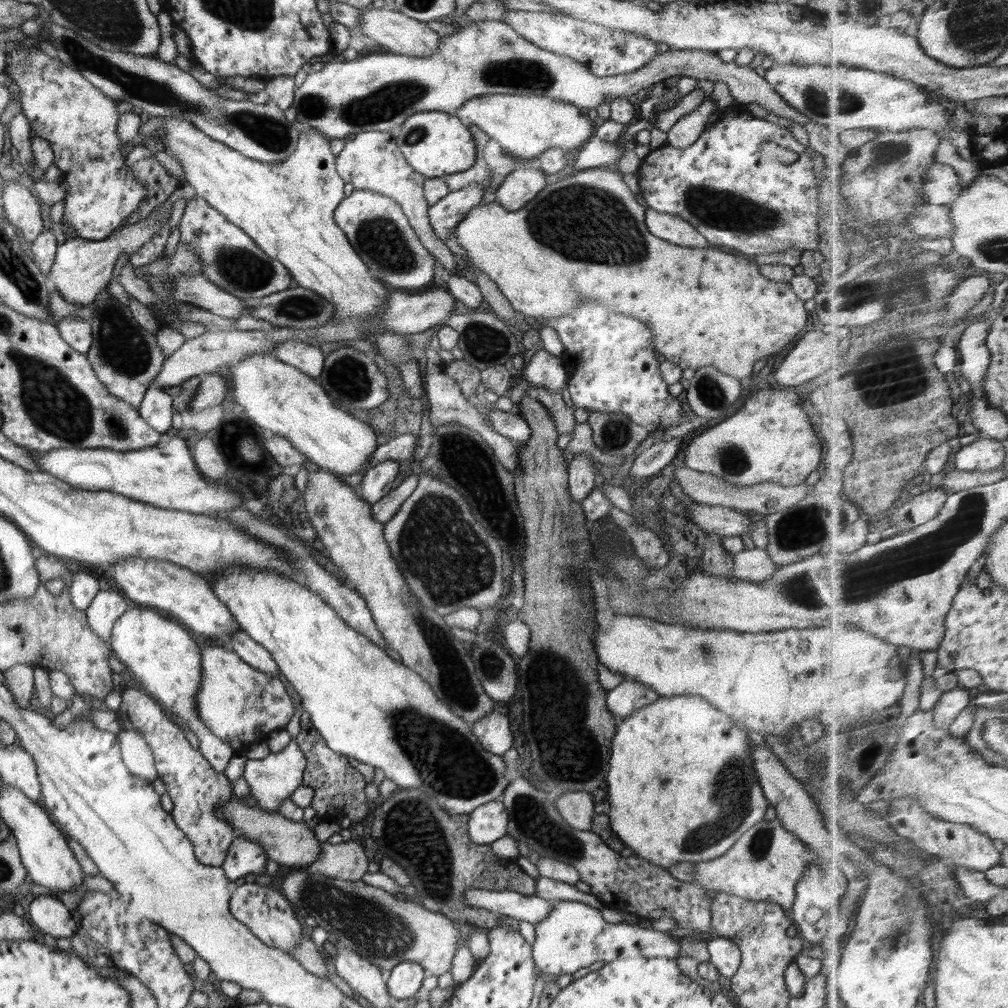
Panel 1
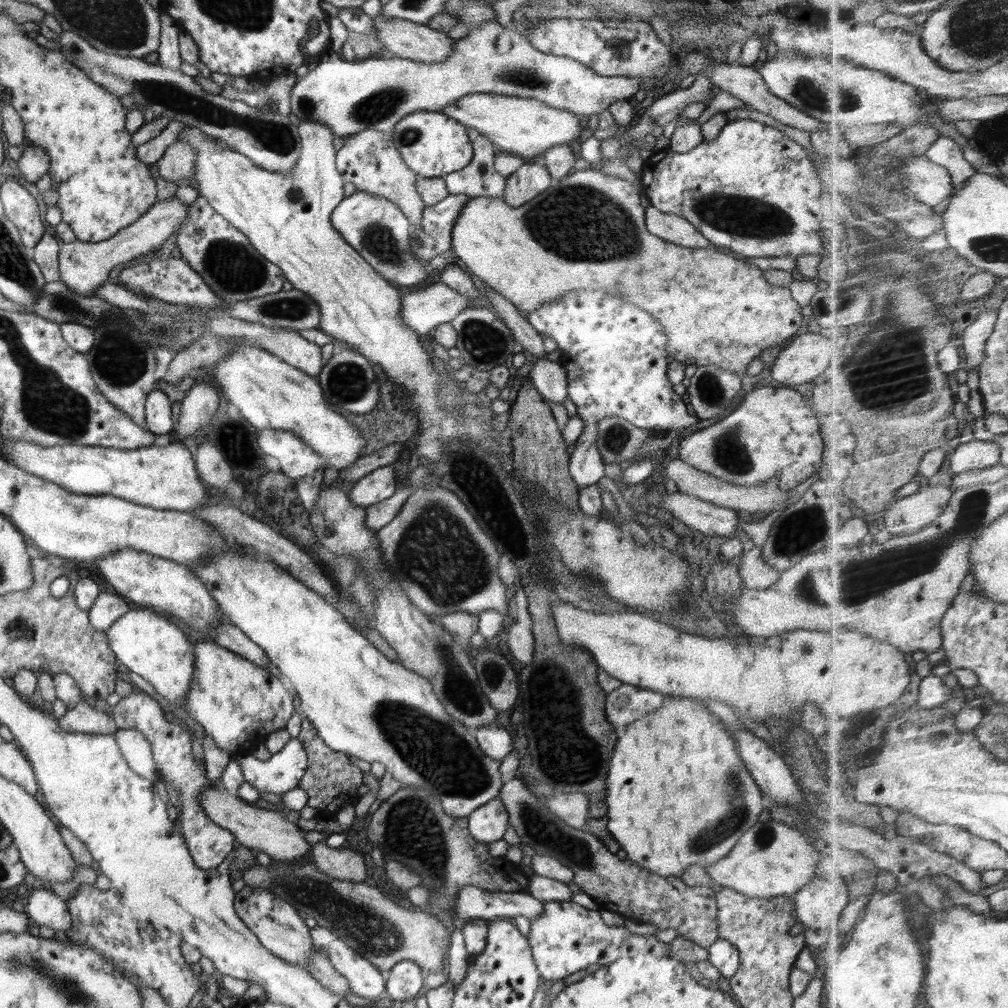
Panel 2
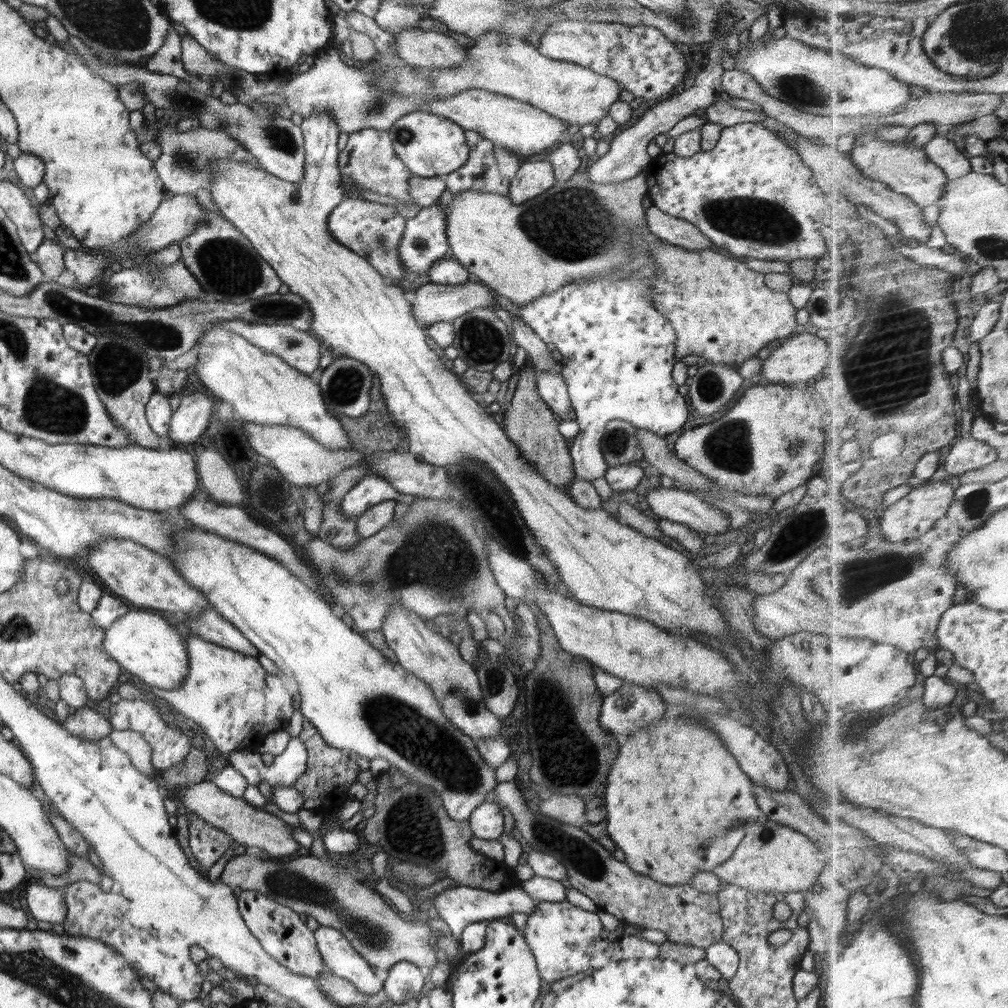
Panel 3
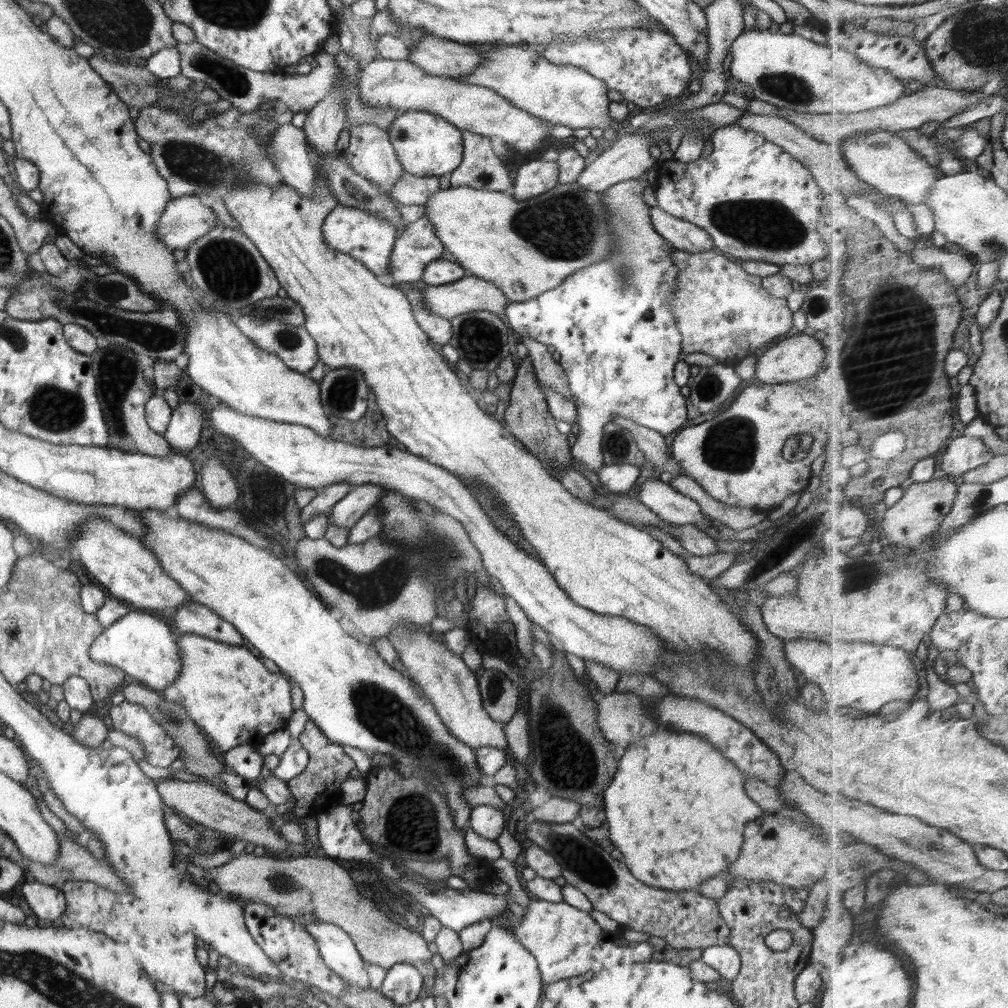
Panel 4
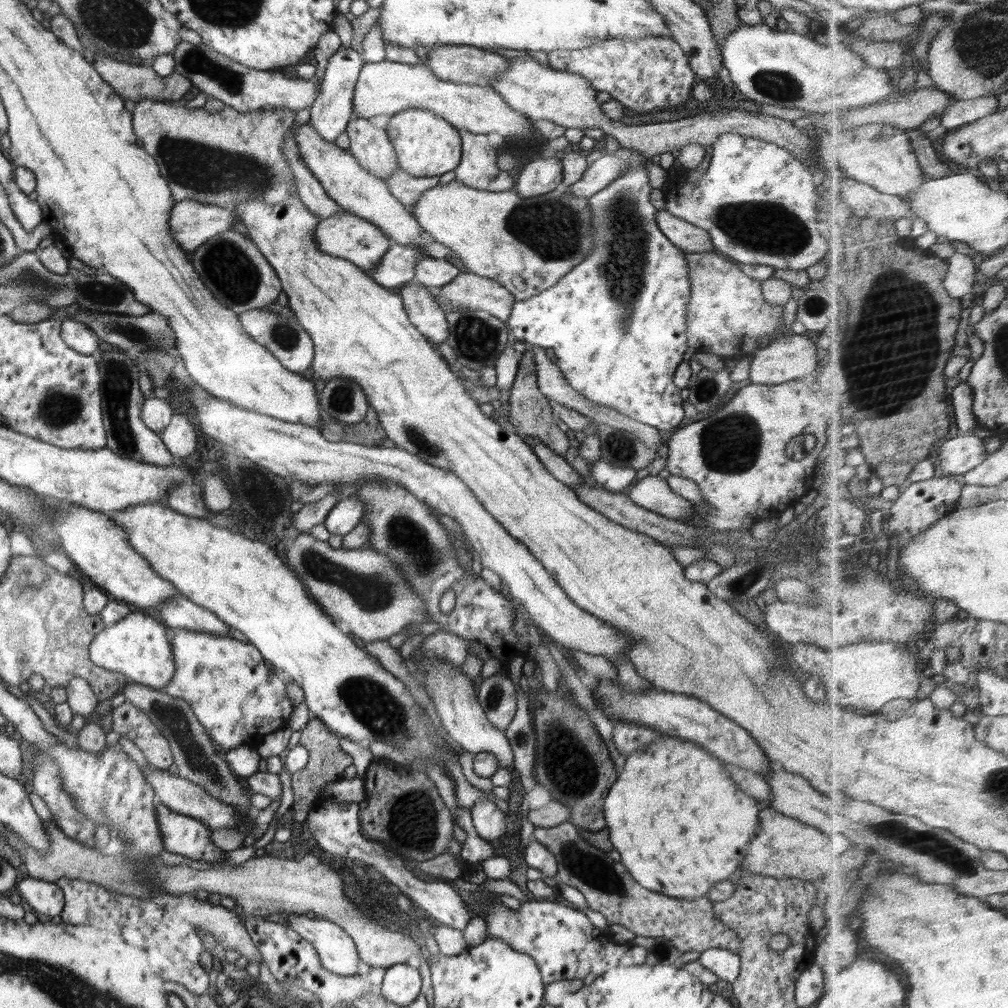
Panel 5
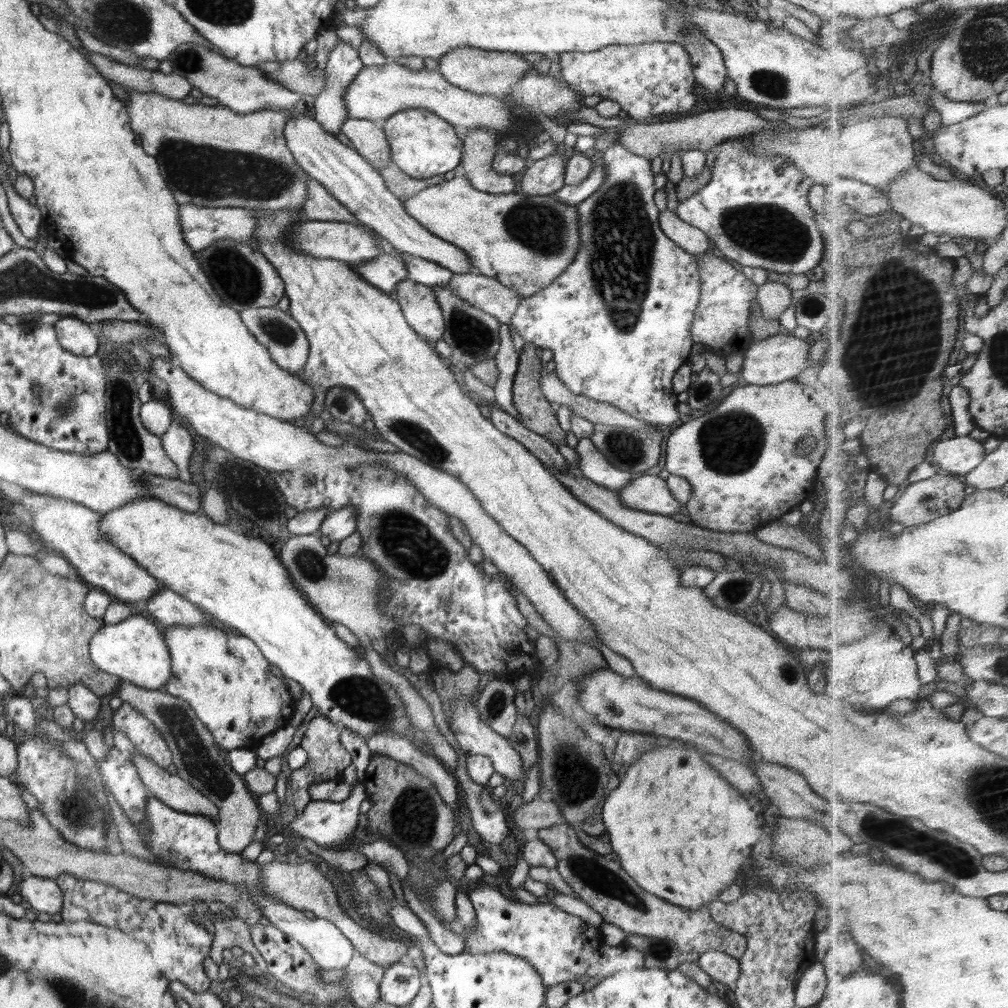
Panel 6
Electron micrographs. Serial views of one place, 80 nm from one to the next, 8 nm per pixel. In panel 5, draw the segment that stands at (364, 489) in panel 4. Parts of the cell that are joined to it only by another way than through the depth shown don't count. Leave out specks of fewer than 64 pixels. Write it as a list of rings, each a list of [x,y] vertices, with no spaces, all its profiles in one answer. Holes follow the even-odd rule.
[[[357,496],[339,499],[323,522],[330,534],[345,536],[354,530],[365,513],[363,502]]]

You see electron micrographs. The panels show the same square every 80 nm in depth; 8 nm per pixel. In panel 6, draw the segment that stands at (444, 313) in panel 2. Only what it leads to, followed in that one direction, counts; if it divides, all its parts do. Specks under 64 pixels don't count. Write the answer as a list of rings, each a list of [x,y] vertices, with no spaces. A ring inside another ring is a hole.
[[[478,272],[454,274],[449,288],[468,304],[509,325],[519,302],[523,299],[496,280],[481,276]]]

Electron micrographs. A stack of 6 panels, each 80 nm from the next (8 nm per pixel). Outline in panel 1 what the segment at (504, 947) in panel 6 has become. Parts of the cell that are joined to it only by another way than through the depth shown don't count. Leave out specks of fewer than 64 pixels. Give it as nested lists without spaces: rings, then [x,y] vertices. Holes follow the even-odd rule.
[[[564,900],[553,902],[551,913],[535,924],[535,940],[531,952],[535,968],[540,973],[559,977],[561,974],[572,975],[594,962],[612,962],[619,956],[676,959],[680,943],[679,938],[672,936],[671,932],[654,931],[626,921],[612,924],[606,922],[601,911],[596,908],[590,908],[582,902]]]

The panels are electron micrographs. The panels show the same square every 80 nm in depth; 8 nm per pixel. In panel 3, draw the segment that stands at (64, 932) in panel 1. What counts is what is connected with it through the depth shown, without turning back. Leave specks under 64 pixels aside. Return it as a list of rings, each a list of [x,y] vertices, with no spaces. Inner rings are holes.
[[[35,883],[26,888],[26,906],[34,918],[50,924],[65,924],[68,910],[62,890]]]

